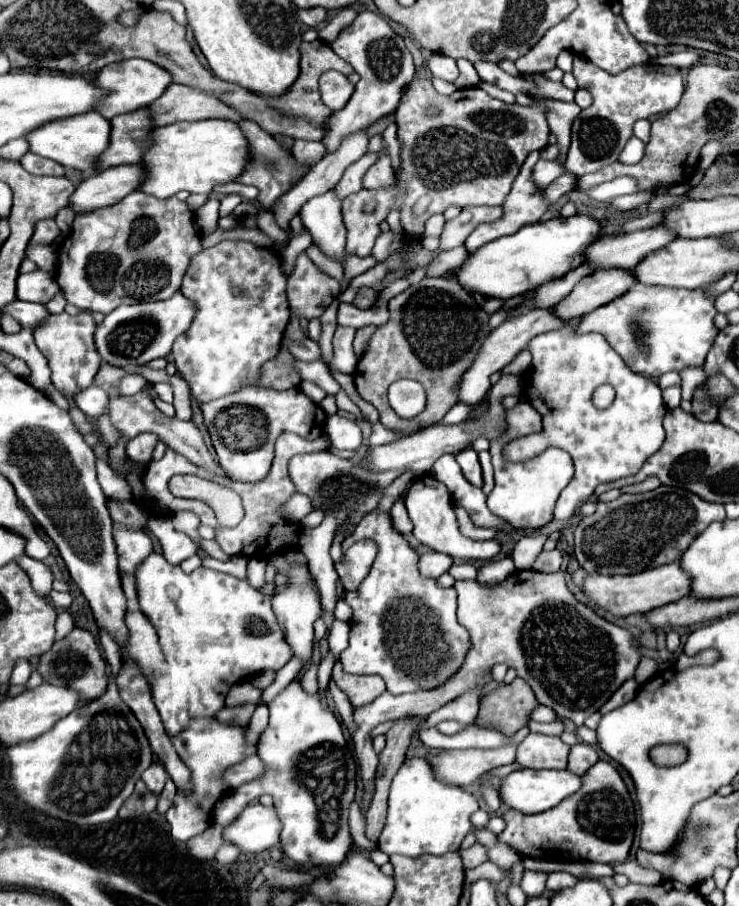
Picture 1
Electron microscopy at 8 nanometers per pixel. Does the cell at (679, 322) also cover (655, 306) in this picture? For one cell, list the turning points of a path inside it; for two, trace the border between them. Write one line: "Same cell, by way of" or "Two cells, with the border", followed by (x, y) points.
Same cell, by way of (666, 316)

